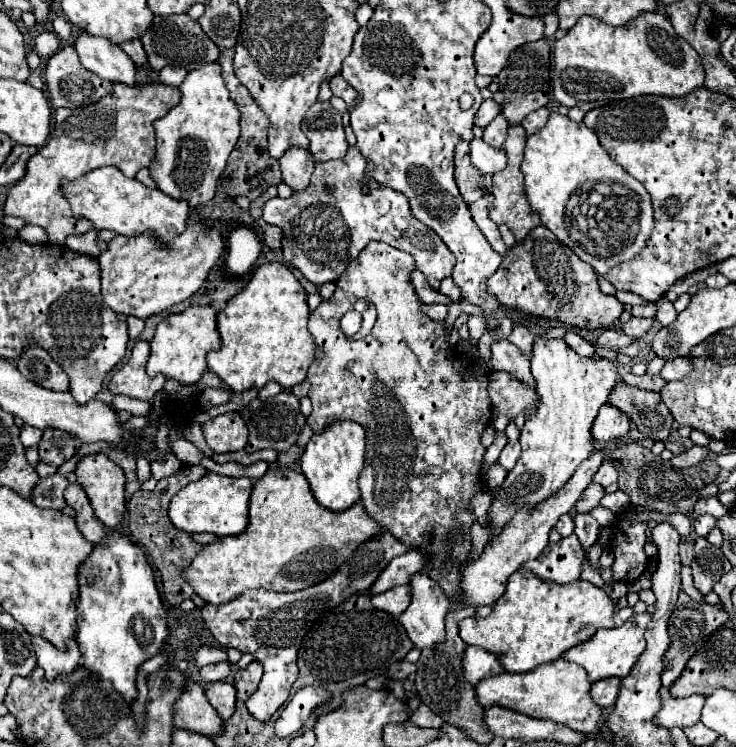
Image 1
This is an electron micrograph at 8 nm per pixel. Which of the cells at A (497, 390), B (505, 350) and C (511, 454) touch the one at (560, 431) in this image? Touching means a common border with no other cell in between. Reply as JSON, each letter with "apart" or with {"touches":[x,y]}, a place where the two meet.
{"A":{"touches":[538,399]},"B":{"touches":[531,373]},"C":{"touches":[519,455]}}

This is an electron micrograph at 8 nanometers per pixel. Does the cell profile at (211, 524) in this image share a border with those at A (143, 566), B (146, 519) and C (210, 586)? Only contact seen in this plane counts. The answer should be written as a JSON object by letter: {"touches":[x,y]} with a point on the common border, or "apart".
{"A":"apart","B":{"touches":[171,499]},"C":{"touches":[247,516]}}

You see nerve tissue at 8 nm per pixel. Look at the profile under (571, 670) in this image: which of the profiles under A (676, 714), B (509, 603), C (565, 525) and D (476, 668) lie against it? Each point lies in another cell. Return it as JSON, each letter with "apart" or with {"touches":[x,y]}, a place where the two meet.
{"A":"apart","B":{"touches":[532,668]},"C":"apart","D":{"touches":[487,677]}}

